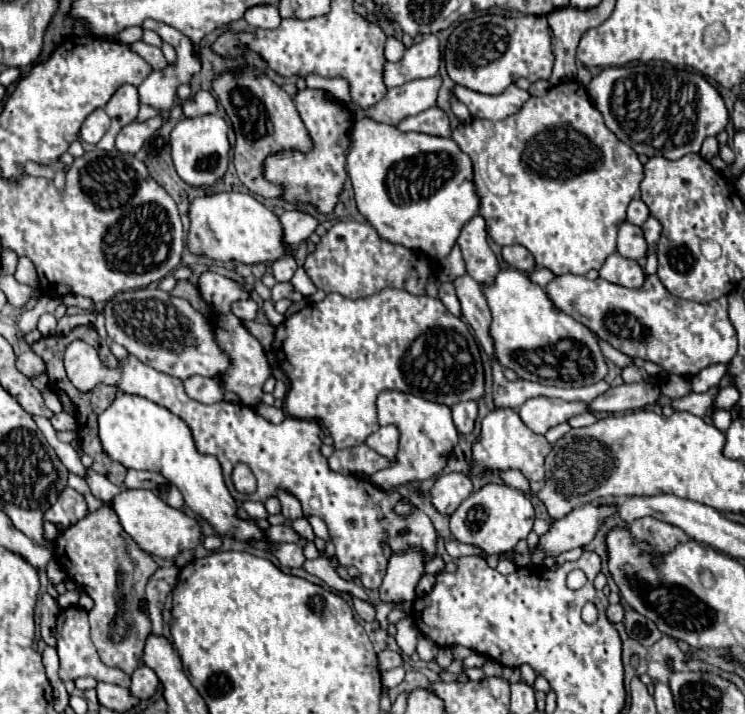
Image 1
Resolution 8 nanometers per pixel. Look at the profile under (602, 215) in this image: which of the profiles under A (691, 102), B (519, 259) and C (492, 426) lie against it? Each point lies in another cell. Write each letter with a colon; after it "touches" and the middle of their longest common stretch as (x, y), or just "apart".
A: touches (606, 124)
B: touches (526, 249)
C: apart

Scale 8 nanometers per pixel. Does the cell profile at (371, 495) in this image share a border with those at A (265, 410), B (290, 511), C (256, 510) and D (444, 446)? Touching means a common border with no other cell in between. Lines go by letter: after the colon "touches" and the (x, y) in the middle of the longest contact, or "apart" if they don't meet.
A: touches (268, 419)
B: touches (298, 501)
C: touches (251, 500)
D: touches (381, 488)

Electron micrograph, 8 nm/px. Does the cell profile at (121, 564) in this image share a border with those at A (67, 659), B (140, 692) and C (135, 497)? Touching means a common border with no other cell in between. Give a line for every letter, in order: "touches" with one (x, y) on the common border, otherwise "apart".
A: touches (98, 652)
B: touches (135, 669)
C: touches (127, 533)

